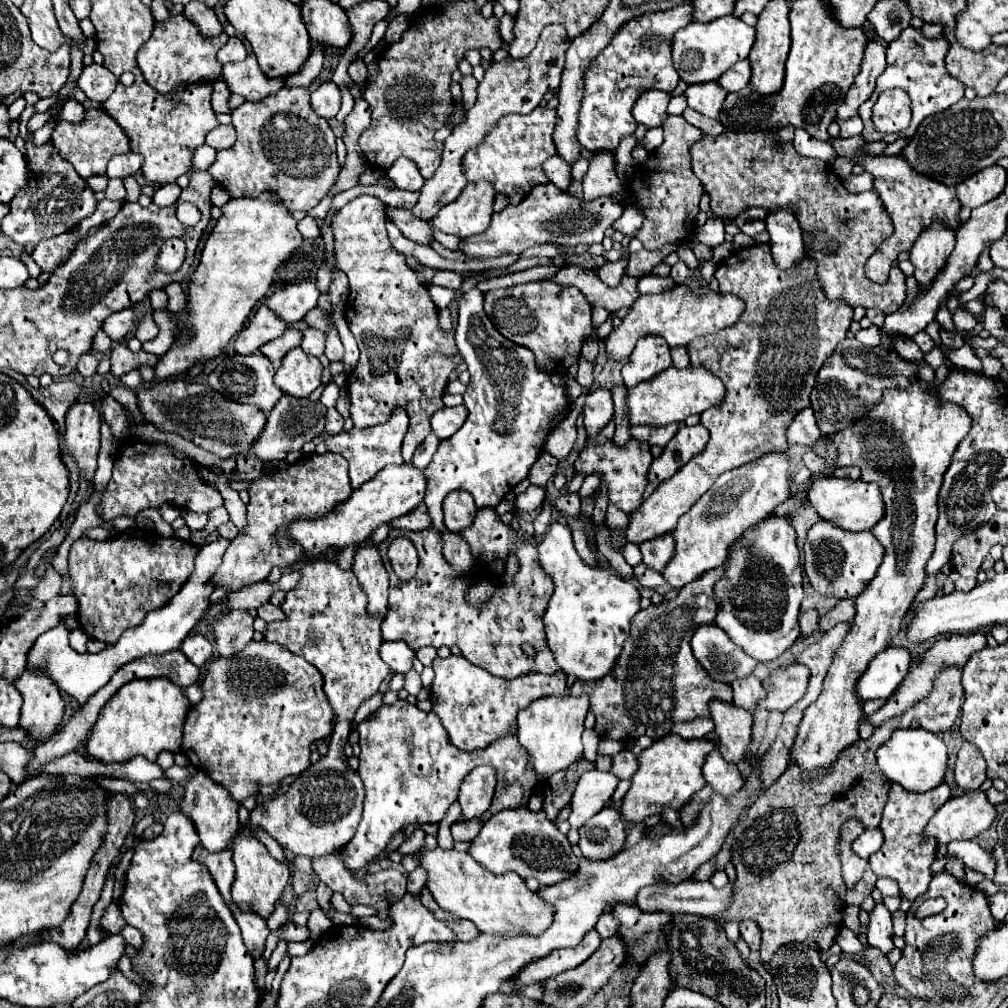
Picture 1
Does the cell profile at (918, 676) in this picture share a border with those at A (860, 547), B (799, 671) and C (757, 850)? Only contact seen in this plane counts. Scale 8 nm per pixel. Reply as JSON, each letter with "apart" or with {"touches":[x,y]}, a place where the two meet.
{"A":"apart","B":"apart","C":{"touches":[921,697]}}

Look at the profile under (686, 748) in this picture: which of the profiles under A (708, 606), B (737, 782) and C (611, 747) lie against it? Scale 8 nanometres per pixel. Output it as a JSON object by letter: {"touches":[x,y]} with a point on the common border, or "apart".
{"A":{"touches":[661,737]},"B":{"touches":[703,765]},"C":"apart"}

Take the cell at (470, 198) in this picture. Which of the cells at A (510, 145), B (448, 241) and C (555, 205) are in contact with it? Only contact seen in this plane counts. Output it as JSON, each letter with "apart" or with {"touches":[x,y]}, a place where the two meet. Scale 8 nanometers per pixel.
{"A":{"touches":[487,182]},"B":{"touches":[449,233]},"C":{"touches":[484,230]}}

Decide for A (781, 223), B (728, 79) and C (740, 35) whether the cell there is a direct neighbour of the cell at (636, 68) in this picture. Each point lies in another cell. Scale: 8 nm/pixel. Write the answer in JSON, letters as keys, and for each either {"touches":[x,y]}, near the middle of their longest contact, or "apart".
{"A":"apart","B":"apart","C":{"touches":[671,50]}}

